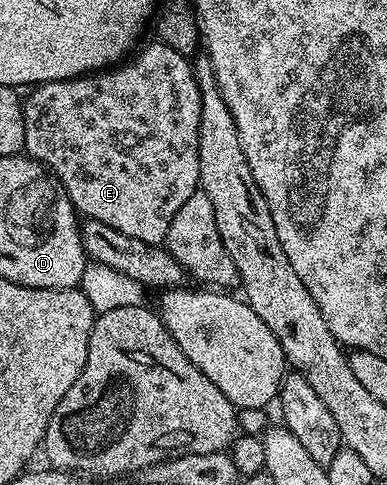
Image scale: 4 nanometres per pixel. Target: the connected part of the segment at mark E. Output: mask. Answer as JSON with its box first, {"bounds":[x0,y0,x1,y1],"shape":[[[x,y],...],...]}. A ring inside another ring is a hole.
{"bounds":[23,39,201,245],"shape":[[[151,39],[144,47],[143,53],[136,52],[130,59],[104,69],[98,73],[88,73],[85,77],[74,77],[64,81],[54,81],[34,86],[31,94],[26,94],[23,103],[25,115],[25,153],[41,164],[56,177],[65,187],[69,199],[75,205],[75,212],[84,218],[100,221],[125,235],[133,235],[133,239],[141,239],[141,243],[163,245],[167,240],[169,223],[173,223],[173,215],[181,211],[185,199],[200,188],[199,184],[199,128],[201,127],[201,91],[197,87],[195,70],[192,62],[183,57],[164,41]]]}

